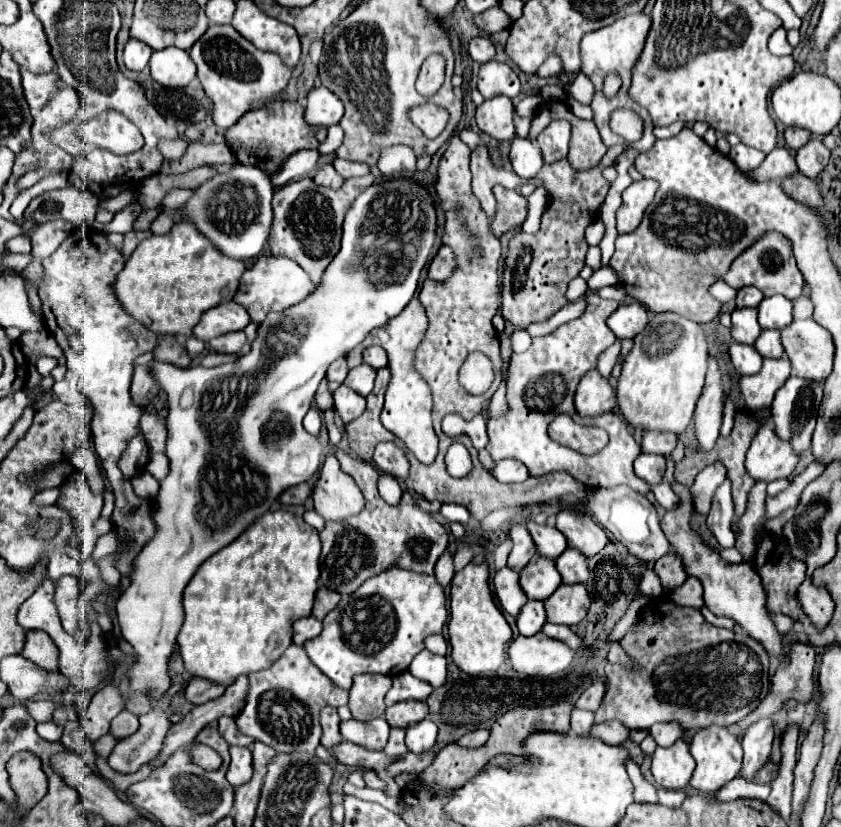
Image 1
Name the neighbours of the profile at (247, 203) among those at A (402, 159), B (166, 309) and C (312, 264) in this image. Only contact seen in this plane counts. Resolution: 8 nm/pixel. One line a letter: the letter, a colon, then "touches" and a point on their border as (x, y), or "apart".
A: apart
B: touches (212, 242)
C: touches (272, 217)

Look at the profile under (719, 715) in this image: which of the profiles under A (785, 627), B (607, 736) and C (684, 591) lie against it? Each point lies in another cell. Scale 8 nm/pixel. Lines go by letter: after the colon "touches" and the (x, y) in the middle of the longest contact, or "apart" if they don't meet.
A: apart
B: touches (613, 719)
C: touches (679, 605)

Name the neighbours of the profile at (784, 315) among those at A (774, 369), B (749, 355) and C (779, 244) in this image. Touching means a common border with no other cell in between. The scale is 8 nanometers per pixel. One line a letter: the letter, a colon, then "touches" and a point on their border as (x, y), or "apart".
A: apart
B: apart
C: touches (779, 294)

